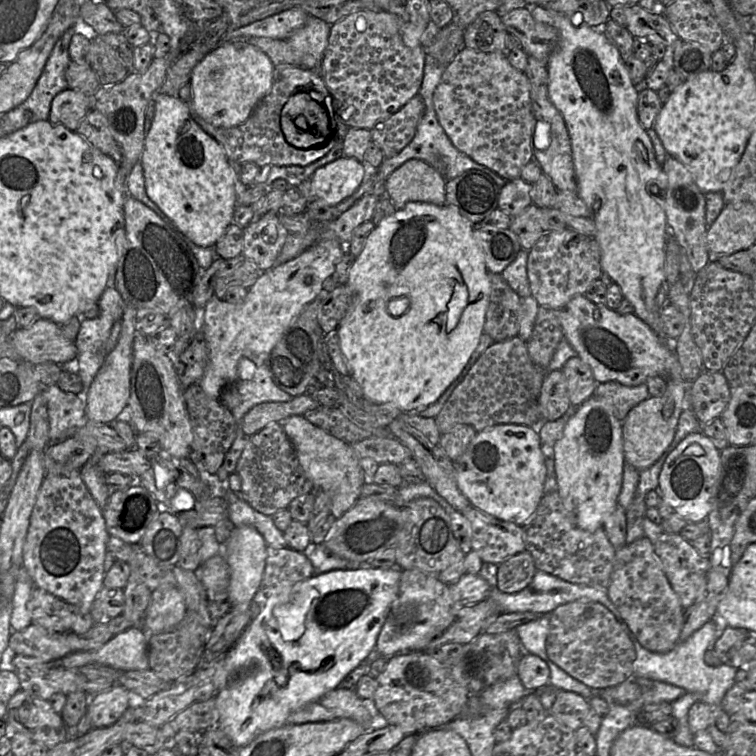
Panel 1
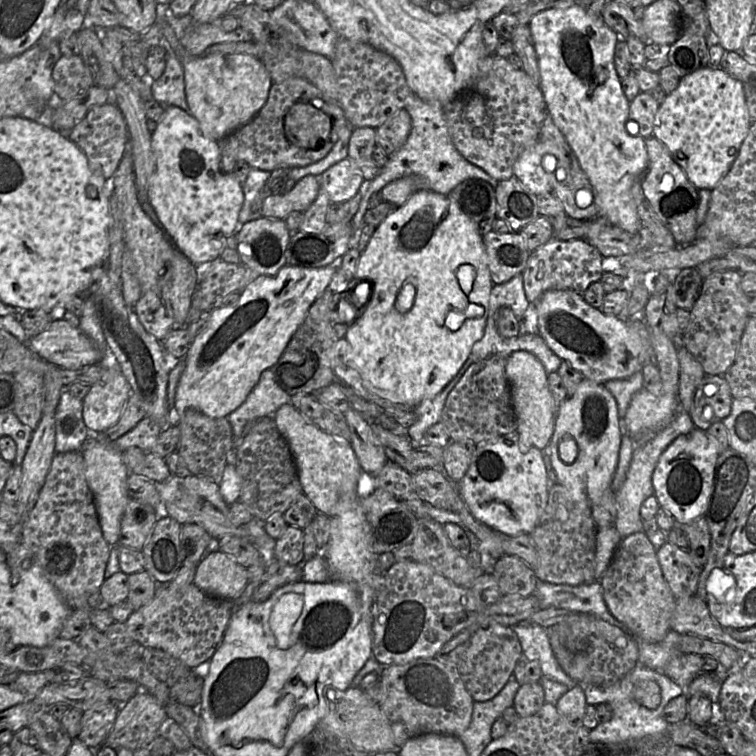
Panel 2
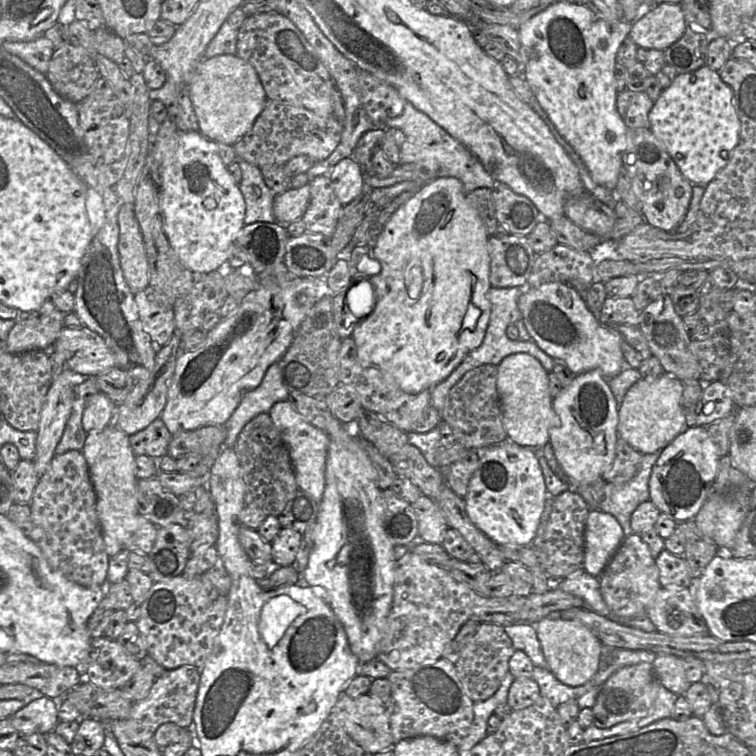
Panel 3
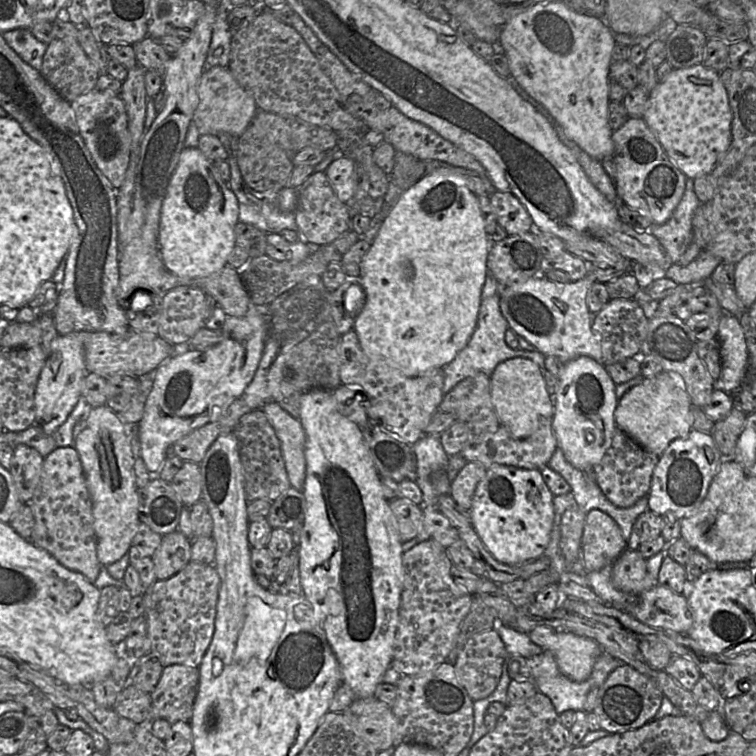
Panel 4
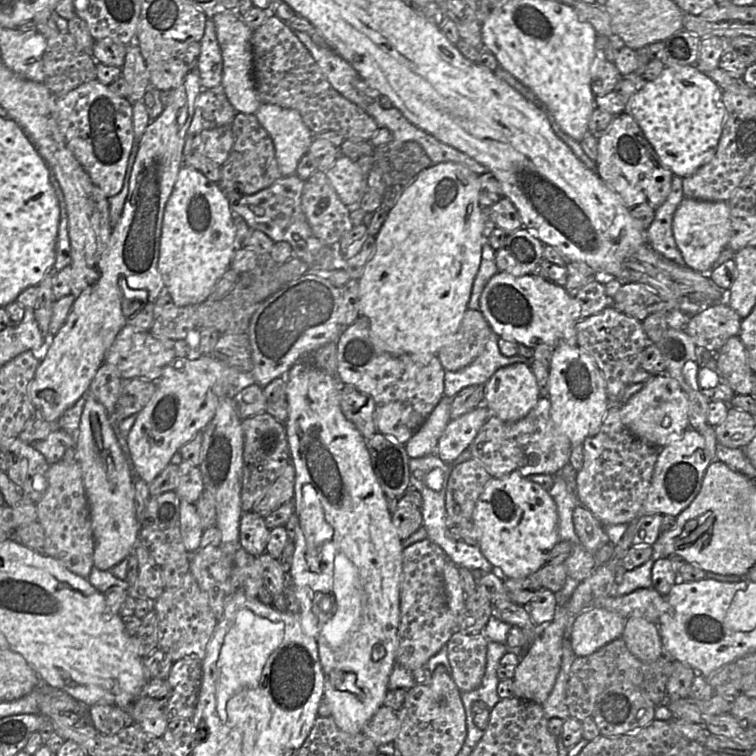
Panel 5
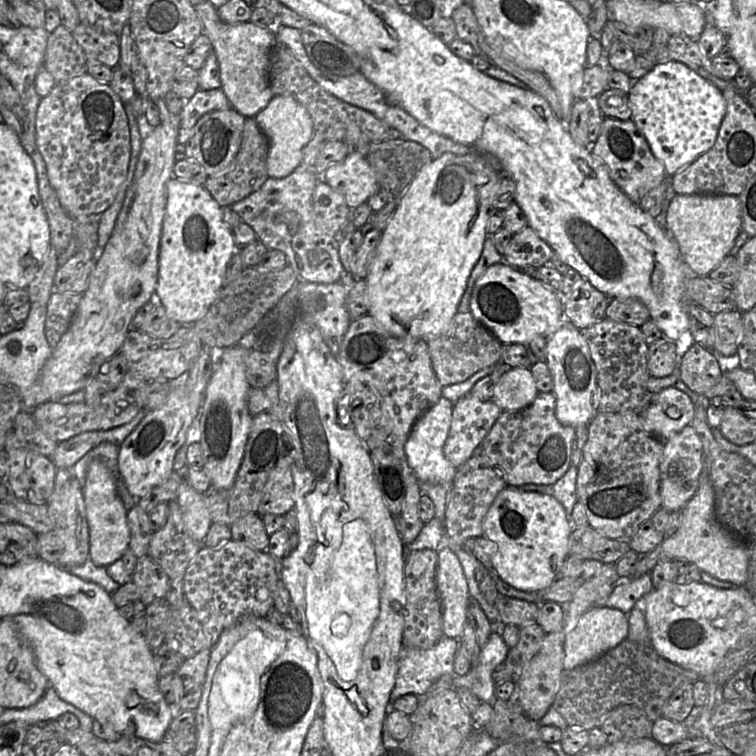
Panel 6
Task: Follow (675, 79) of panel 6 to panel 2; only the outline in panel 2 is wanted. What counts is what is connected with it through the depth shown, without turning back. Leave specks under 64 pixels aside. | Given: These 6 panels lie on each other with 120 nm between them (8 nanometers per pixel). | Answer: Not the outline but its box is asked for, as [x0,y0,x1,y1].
[653,66,751,190]

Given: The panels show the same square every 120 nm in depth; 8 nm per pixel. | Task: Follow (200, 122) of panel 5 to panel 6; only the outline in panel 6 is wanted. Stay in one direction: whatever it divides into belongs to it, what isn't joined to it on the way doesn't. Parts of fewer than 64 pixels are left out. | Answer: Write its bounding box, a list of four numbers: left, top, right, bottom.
[178,88,231,144]

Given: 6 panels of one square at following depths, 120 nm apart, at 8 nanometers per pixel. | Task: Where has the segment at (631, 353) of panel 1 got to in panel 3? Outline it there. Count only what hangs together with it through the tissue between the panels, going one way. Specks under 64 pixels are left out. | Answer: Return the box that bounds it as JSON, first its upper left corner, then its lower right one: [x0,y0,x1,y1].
[518,282,626,379]

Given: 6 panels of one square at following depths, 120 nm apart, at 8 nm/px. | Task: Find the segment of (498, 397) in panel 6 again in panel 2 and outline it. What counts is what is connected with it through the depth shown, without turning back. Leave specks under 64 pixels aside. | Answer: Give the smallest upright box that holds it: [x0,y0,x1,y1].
[505,350,557,449]

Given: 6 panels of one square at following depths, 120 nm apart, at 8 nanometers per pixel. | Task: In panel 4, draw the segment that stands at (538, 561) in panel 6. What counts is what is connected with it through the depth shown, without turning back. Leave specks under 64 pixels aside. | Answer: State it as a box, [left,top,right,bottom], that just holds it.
[470,464,554,564]

